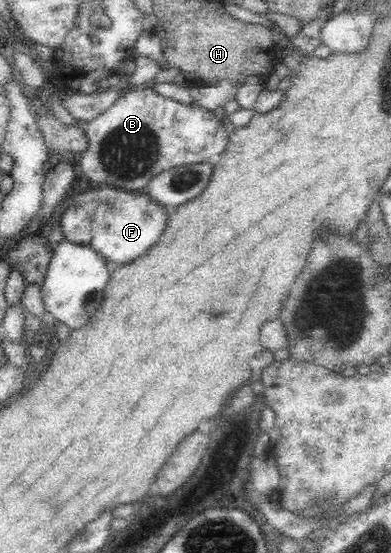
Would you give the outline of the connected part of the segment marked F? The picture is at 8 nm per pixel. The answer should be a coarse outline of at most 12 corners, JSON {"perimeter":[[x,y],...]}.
{"perimeter":[[113,186],[70,196],[63,237],[130,264],[171,211]]}

